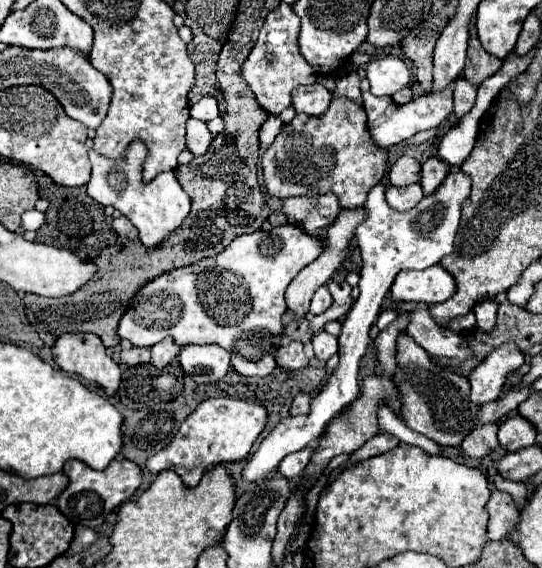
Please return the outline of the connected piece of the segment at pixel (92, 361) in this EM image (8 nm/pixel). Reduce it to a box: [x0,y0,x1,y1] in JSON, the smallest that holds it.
[52,333,120,395]

